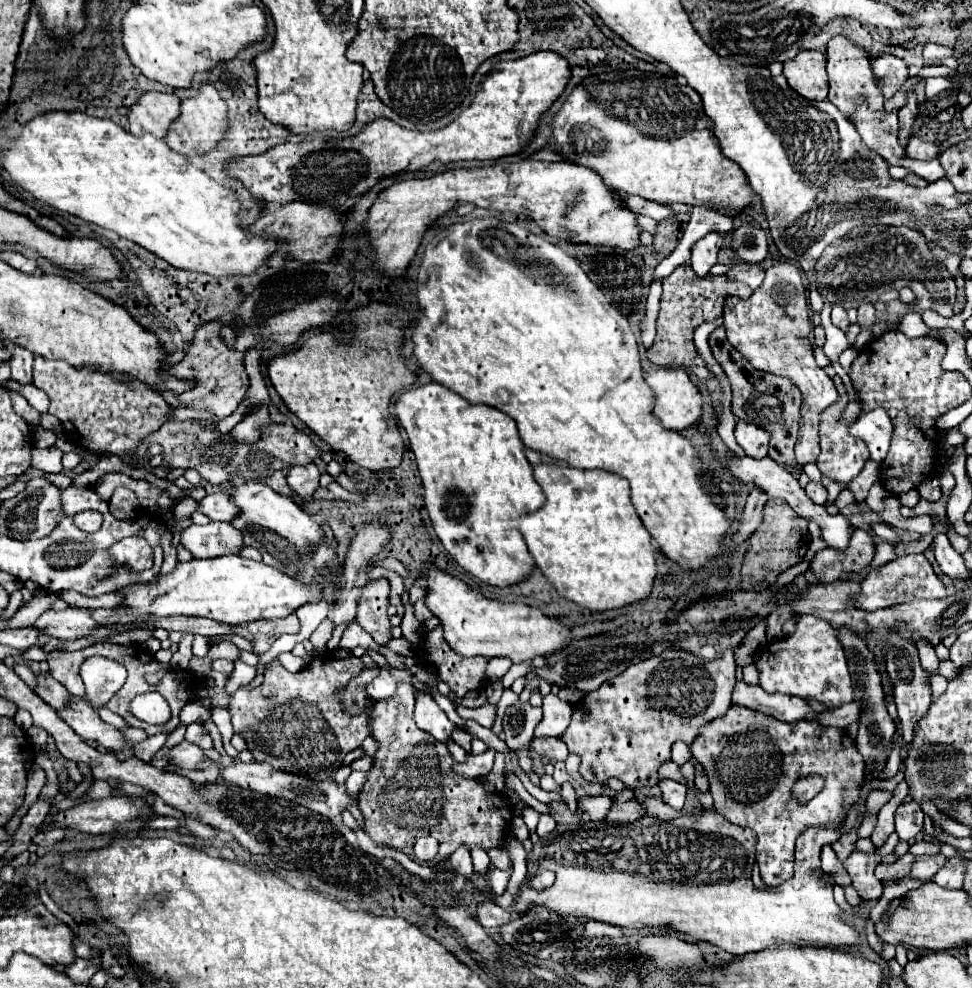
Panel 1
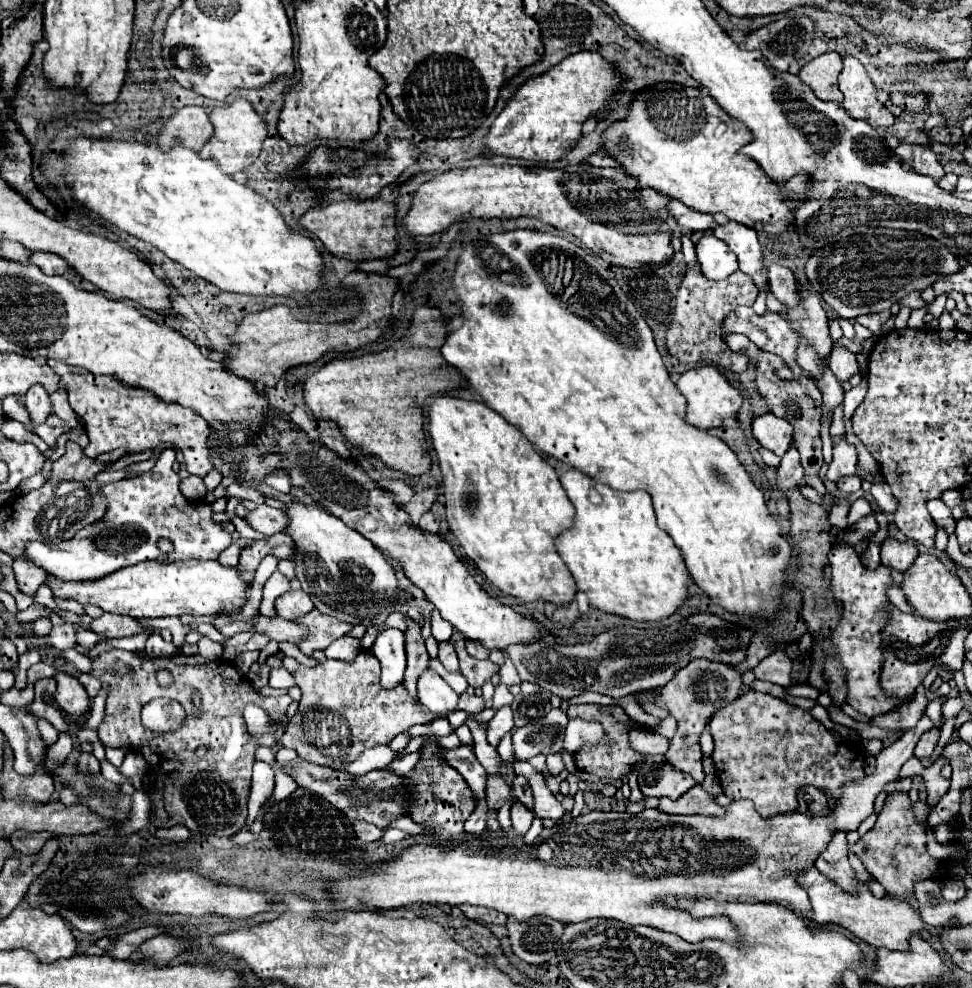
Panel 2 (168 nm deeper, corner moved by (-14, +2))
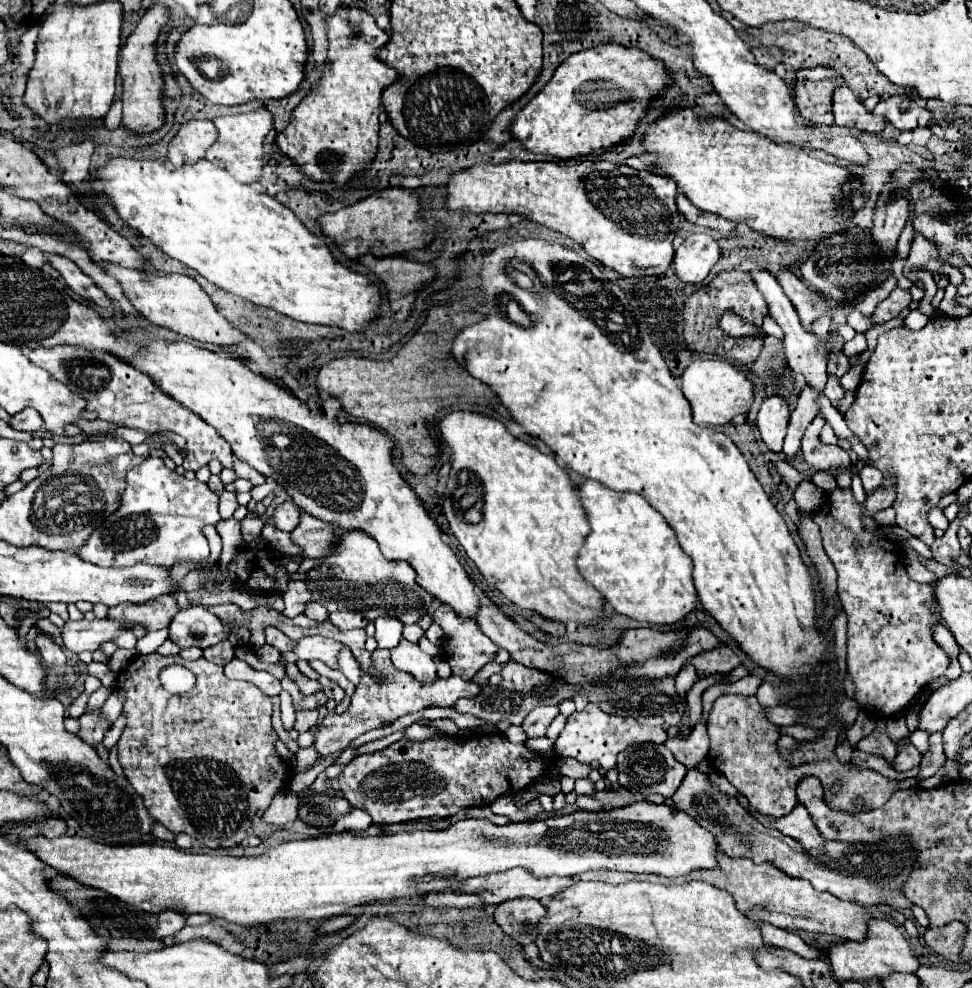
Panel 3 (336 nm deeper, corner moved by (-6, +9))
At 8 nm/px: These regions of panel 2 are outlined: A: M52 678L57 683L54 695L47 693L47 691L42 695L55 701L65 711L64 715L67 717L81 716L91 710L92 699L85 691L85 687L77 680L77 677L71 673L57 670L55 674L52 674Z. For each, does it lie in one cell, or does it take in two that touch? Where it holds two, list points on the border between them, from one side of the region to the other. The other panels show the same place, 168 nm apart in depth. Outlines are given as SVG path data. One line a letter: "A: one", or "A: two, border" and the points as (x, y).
A: one

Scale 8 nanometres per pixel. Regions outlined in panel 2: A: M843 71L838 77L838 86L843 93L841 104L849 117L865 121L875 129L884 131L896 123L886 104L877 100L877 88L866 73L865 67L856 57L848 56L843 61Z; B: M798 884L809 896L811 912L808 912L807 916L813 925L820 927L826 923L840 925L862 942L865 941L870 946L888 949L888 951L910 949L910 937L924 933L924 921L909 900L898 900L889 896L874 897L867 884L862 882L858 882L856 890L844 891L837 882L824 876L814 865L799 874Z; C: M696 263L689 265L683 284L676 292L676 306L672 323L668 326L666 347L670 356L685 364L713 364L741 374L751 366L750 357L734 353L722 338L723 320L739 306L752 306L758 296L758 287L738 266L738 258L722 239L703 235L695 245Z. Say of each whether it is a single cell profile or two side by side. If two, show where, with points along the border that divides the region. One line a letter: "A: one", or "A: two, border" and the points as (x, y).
A: one
B: one
C: two, border (697, 262), (702, 274), (713, 280), (725, 278), (739, 269)

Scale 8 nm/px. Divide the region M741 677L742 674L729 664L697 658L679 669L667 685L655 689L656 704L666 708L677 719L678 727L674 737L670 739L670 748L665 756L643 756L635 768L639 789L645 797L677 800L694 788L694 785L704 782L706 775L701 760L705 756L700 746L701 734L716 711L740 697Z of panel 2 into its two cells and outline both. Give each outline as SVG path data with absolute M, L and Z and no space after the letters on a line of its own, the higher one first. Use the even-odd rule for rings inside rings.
M697 658L679 669L667 685L656 688L656 704L666 708L668 713L677 719L678 727L666 753L666 762L682 773L693 777L696 784L702 784L706 779L702 759L705 757L700 746L700 737L706 729L710 717L731 701L740 697L742 674L726 663L716 663L708 659Z
M643 756L635 769L639 789L645 797L677 800L696 785L691 775L677 771L668 764L666 756Z

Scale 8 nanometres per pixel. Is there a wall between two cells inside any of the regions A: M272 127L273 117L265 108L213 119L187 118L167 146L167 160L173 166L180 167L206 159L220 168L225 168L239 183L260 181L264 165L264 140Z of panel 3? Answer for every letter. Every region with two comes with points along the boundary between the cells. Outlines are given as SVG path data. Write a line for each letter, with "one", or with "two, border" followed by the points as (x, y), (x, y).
A: two, border (212, 119), (211, 121), (217, 130), (217, 136), (204, 152), (204, 158)

